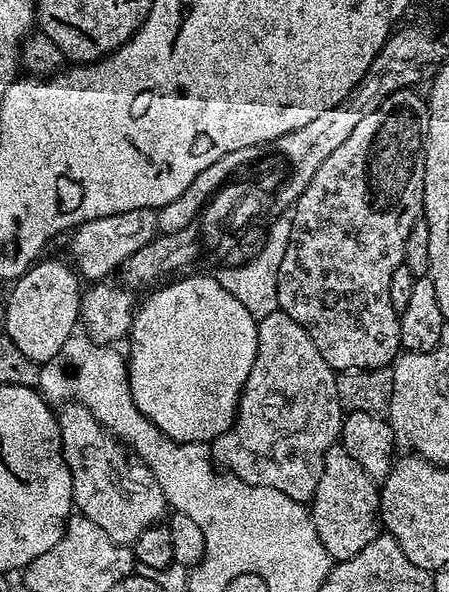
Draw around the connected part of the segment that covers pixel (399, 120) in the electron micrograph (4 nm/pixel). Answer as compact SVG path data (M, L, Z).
M414 89L405 91L397 91L387 97L380 106L372 113L368 113L368 117L356 125L356 130L348 136L348 141L344 141L344 145L340 145L335 149L327 159L324 165L320 165L320 169L316 169L316 177L312 177L312 181L308 181L308 189L304 189L304 193L300 193L300 197L295 201L290 220L292 221L292 233L288 237L288 249L284 253L284 261L280 261L280 273L278 274L278 306L284 313L288 313L288 317L292 317L292 321L296 321L296 325L300 325L304 329L304 333L308 333L308 337L312 337L312 345L316 345L316 349L320 349L320 357L324 357L324 361L328 361L328 365L334 368L335 372L343 371L371 371L372 369L380 369L381 367L390 367L394 360L400 354L400 321L398 316L400 312L392 309L392 297L388 293L392 282L392 273L396 273L396 269L404 264L404 245L408 241L408 233L412 233L412 225L417 219L423 218L424 212L424 165L426 164L426 130L428 129L428 121L430 120L430 109L425 98L418 96L419 92Z

